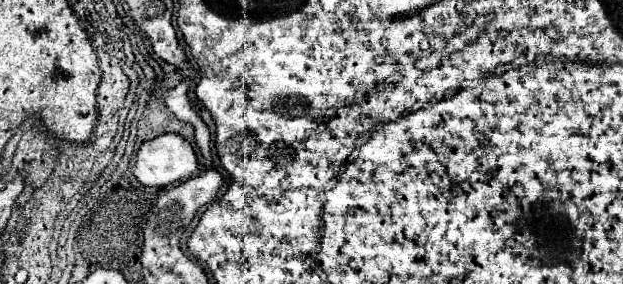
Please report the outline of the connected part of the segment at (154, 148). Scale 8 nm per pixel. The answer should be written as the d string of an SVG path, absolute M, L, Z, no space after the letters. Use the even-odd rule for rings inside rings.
M165 133L165 135L151 139L151 141L145 141L141 145L141 149L137 151L137 163L135 163L133 173L139 179L139 183L143 183L143 185L167 187L167 185L187 181L189 177L197 175L197 167L199 167L197 155L191 147L191 143L177 133Z

